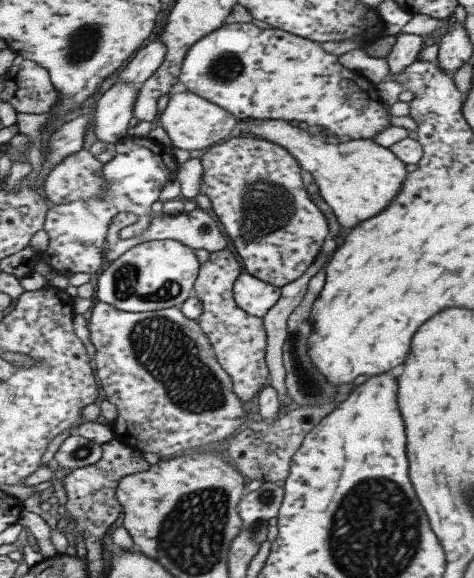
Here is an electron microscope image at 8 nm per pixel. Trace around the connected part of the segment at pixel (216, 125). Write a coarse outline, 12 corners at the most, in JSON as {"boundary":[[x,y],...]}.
{"boundary":[[180,88],[159,116],[175,148],[207,150],[240,118]]}

